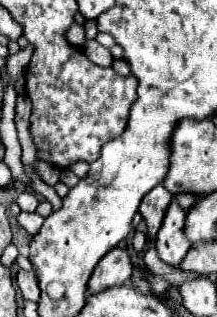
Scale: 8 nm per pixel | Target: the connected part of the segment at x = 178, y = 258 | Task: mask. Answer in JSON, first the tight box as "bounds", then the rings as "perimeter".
{"bounds":[156,199,188,267],"perimeter":[[[172,199],[172,203],[166,209],[166,215],[162,219],[162,225],[156,233],[156,251],[158,257],[168,263],[178,267],[184,257],[188,255],[188,241],[184,239],[184,209],[178,205],[176,199]]]}

